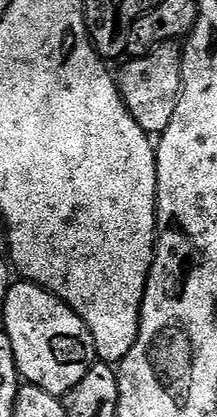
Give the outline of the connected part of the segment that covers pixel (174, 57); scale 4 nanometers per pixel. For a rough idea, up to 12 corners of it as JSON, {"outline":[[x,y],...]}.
{"outline":[[176,46],[129,59],[116,76],[134,122],[170,126],[180,97]]}

